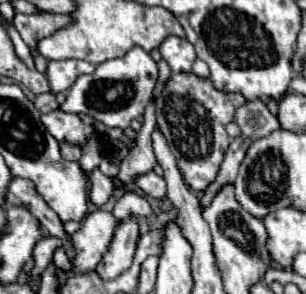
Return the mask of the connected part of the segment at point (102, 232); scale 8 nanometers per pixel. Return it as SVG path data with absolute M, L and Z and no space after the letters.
M94 210L82 220L80 230L72 234L76 256L72 258L72 268L66 272L68 276L92 272L96 268L102 254L108 250L116 224L118 220L106 210Z

